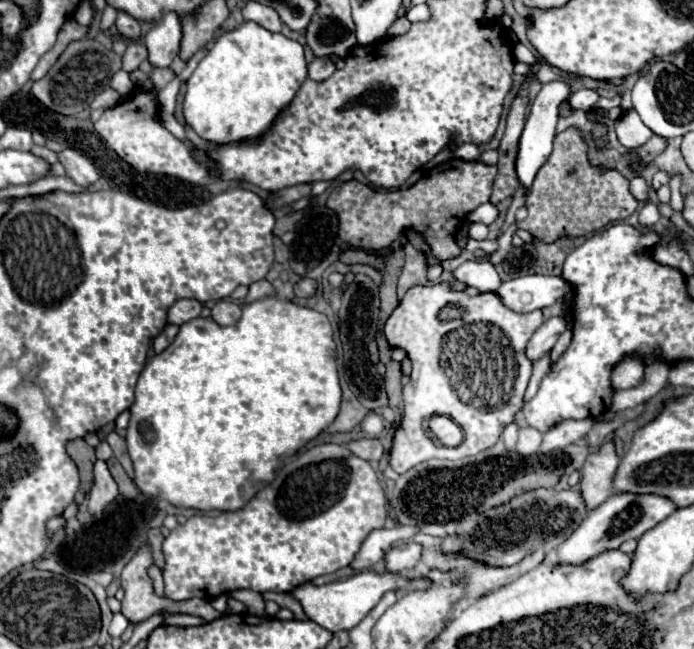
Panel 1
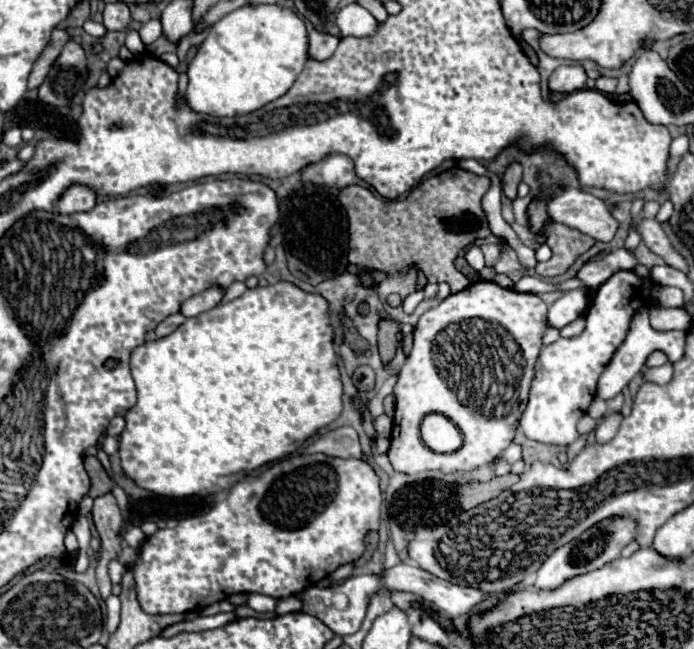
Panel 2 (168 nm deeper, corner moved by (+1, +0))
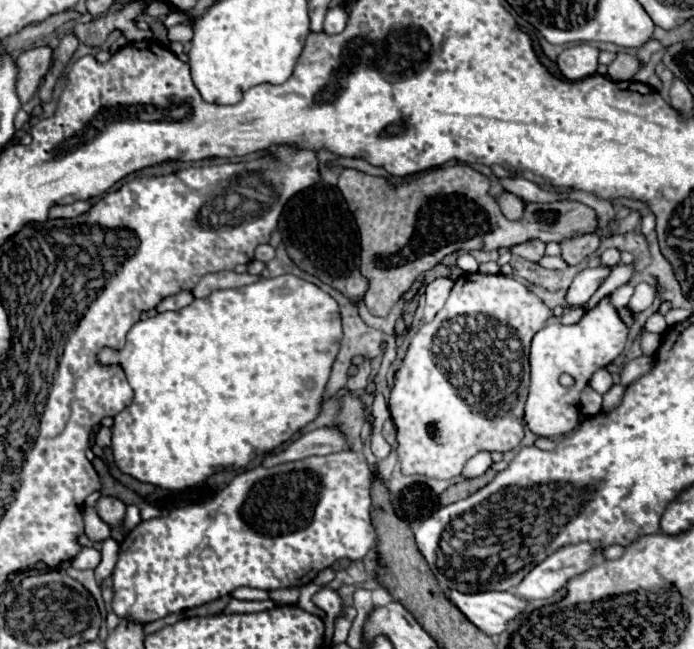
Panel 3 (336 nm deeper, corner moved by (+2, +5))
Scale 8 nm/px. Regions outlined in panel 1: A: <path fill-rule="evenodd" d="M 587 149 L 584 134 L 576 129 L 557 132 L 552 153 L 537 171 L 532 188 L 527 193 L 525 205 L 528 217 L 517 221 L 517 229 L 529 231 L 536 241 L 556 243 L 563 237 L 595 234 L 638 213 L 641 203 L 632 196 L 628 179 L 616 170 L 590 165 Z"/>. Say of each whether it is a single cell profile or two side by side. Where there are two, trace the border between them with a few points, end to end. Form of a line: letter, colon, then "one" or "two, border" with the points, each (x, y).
A: one

